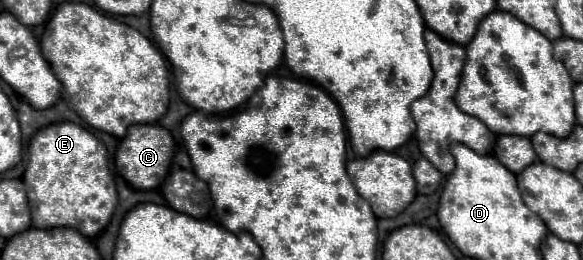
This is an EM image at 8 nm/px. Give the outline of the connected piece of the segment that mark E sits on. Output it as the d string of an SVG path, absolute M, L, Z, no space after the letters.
M52 123L48 127L42 127L28 147L30 159L24 171L24 185L28 191L28 204L32 218L32 225L38 229L50 229L50 227L72 227L84 237L98 235L112 219L114 207L118 203L116 183L108 169L108 153L100 139L96 139L90 131L76 123Z

